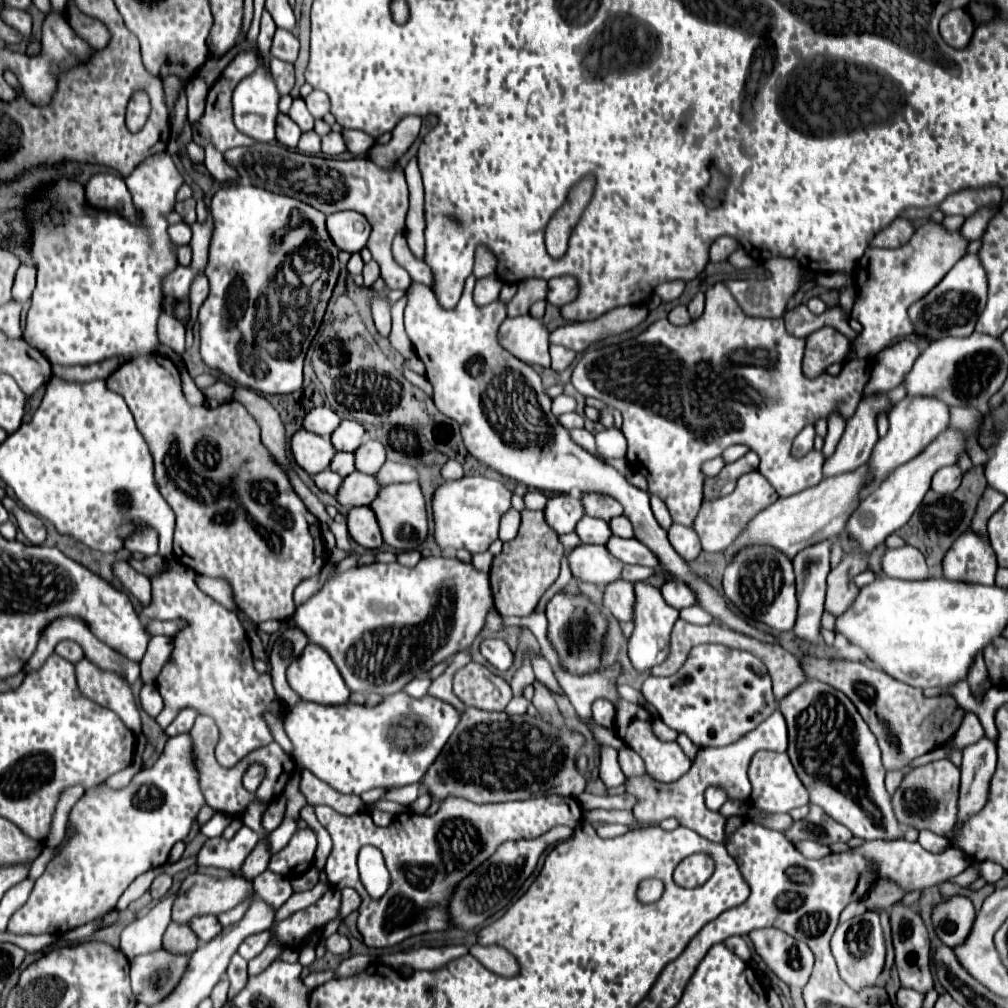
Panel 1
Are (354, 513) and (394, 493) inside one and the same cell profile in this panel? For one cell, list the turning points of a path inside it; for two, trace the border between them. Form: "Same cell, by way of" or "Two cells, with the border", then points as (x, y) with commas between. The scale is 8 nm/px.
Two cells, with the border (369, 506), (369, 508), (371, 508), (371, 510), (373, 510), (373, 512), (375, 513), (384, 540), (385, 548)

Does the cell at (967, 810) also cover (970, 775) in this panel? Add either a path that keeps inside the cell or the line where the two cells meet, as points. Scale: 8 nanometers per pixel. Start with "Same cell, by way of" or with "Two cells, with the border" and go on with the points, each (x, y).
Same cell, by way of (962, 797)

